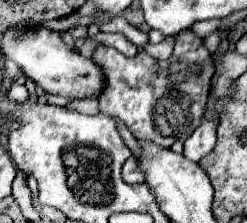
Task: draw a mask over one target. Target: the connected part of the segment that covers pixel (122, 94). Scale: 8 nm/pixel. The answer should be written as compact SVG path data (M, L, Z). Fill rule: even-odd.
M192 30L176 34L174 56L184 64L198 64L200 72L184 70L172 74L168 68L160 68L158 60L152 60L146 52L128 58L114 48L98 46L92 54L92 62L100 66L106 80L104 90L98 94L100 112L120 118L140 140L152 140L164 148L170 148L178 140L186 142L186 138L202 124L214 62L210 52L202 46L202 40Z

